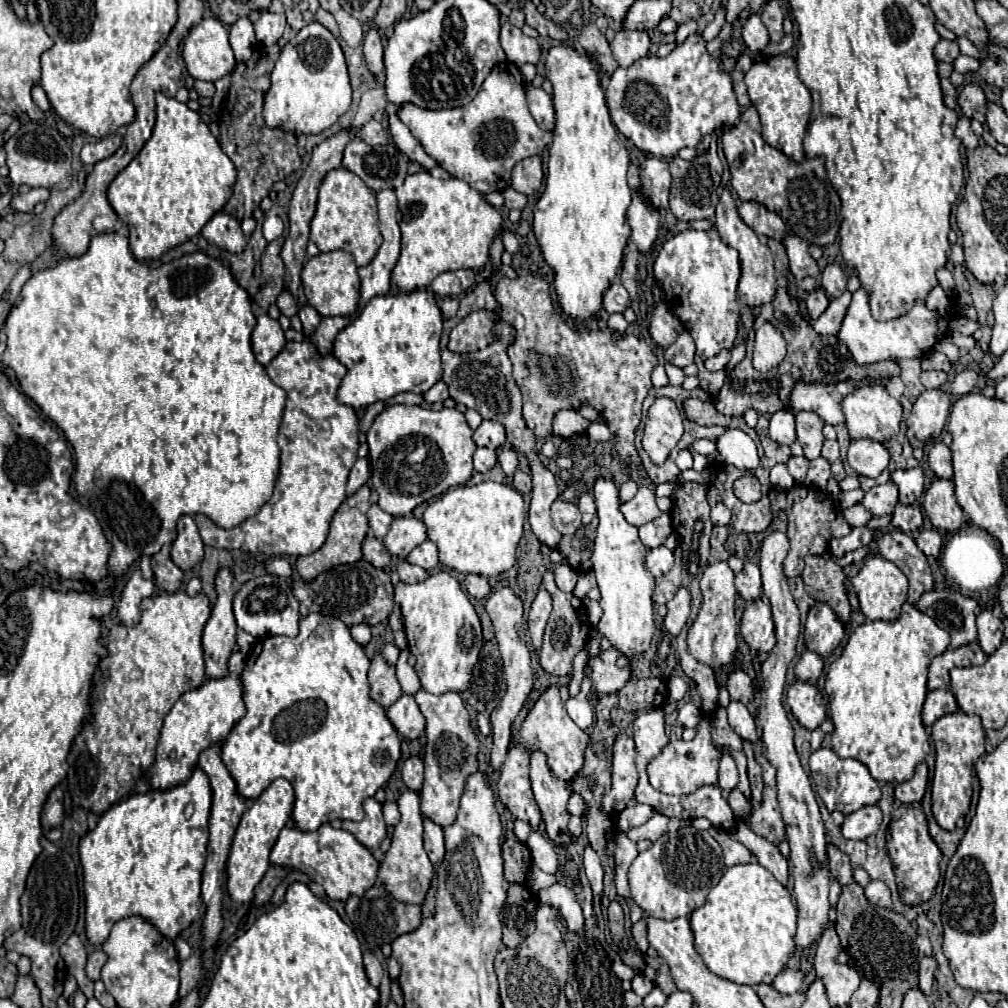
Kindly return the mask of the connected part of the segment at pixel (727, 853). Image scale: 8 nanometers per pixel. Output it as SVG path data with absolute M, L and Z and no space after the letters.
M711 827L709 833L711 833L713 839L721 845L721 849L723 849L723 863L725 863L727 867L753 861L753 853L751 853L745 845L741 845L739 841L733 841L725 831Z

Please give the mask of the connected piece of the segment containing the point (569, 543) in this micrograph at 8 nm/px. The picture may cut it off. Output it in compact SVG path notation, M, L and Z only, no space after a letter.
M593 519L589 525L579 527L573 535L563 537L559 543L559 553L565 557L565 561L577 571L585 573L591 569L591 553L593 553L593 539L595 539L597 519Z

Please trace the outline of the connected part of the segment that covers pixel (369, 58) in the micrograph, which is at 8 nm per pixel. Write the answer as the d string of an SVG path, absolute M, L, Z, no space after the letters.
M371 27L363 39L363 57L373 75L383 71L383 39L377 27Z

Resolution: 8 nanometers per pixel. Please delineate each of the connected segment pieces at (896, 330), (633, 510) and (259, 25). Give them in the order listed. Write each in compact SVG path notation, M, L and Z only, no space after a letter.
M953 265L953 277L955 277L955 299L951 299L951 309L945 315L939 315L939 311L931 311L927 309L925 301L915 301L913 309L909 309L909 313L891 319L891 321L875 321L869 313L869 293L861 287L853 293L853 301L847 309L847 315L843 319L843 325L837 333L837 337L849 347L853 359L859 365L867 365L867 363L877 363L877 361L885 361L885 359L907 359L907 357L921 357L925 355L929 349L933 349L935 343L939 343L941 339L945 339L949 335L949 321L957 315L963 313L965 307L971 307L971 291L969 291L969 283L965 279L965 265Z
M645 485L639 487L637 495L631 501L621 505L621 511L623 511L625 519L635 527L641 527L661 515L661 511L655 505L655 493Z
M261 11L259 21L255 23L255 35L257 41L261 41L263 45L273 45L279 41L279 37L283 35L285 29L285 15L283 13L271 13L271 11Z

